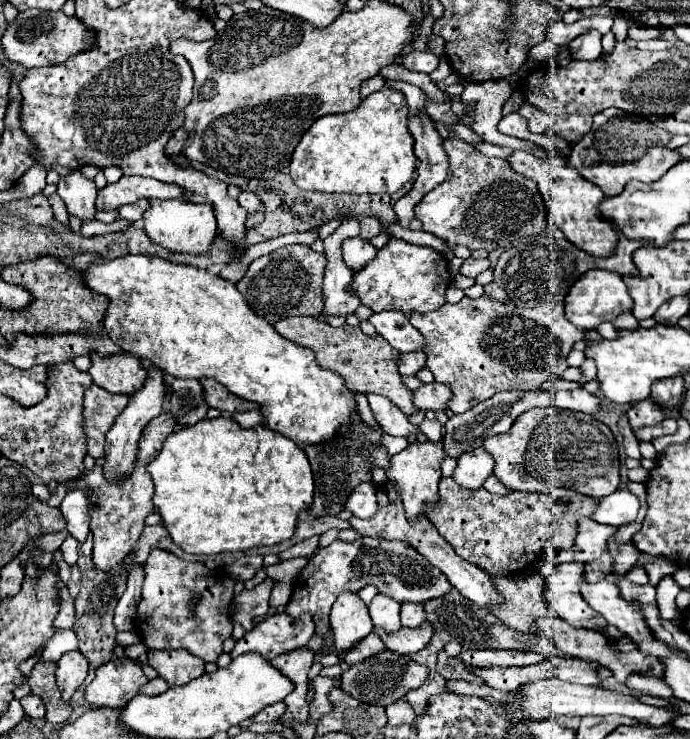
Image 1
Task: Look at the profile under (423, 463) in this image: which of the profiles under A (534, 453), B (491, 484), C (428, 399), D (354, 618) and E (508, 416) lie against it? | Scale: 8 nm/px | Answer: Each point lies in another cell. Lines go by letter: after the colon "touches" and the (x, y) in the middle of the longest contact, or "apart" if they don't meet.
A: apart
B: apart
C: apart
D: apart
E: touches (443, 449)

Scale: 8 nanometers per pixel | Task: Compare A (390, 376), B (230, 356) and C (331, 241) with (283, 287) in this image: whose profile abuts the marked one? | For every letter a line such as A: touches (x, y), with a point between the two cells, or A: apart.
A: touches (294, 315)
B: touches (251, 307)
C: touches (322, 283)

